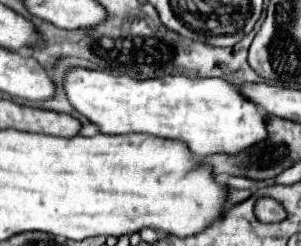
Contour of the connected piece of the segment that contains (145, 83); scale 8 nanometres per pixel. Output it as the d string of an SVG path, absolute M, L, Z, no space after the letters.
M70 68L64 76L64 92L68 96L68 102L72 104L72 108L82 114L88 122L96 124L98 130L102 134L130 134L130 132L142 132L142 134L150 134L150 136L156 136L156 138L170 138L170 140L182 140L188 150L194 154L194 158L204 158L204 156L210 156L210 154L238 154L262 140L266 140L266 112L258 110L258 106L254 106L252 102L246 102L246 98L234 88L230 86L226 80L222 78L186 78L186 76L162 76L162 78L152 78L152 80L136 80L136 78L130 78L130 76L112 76L112 74L106 74L102 70L86 70L86 68Z

